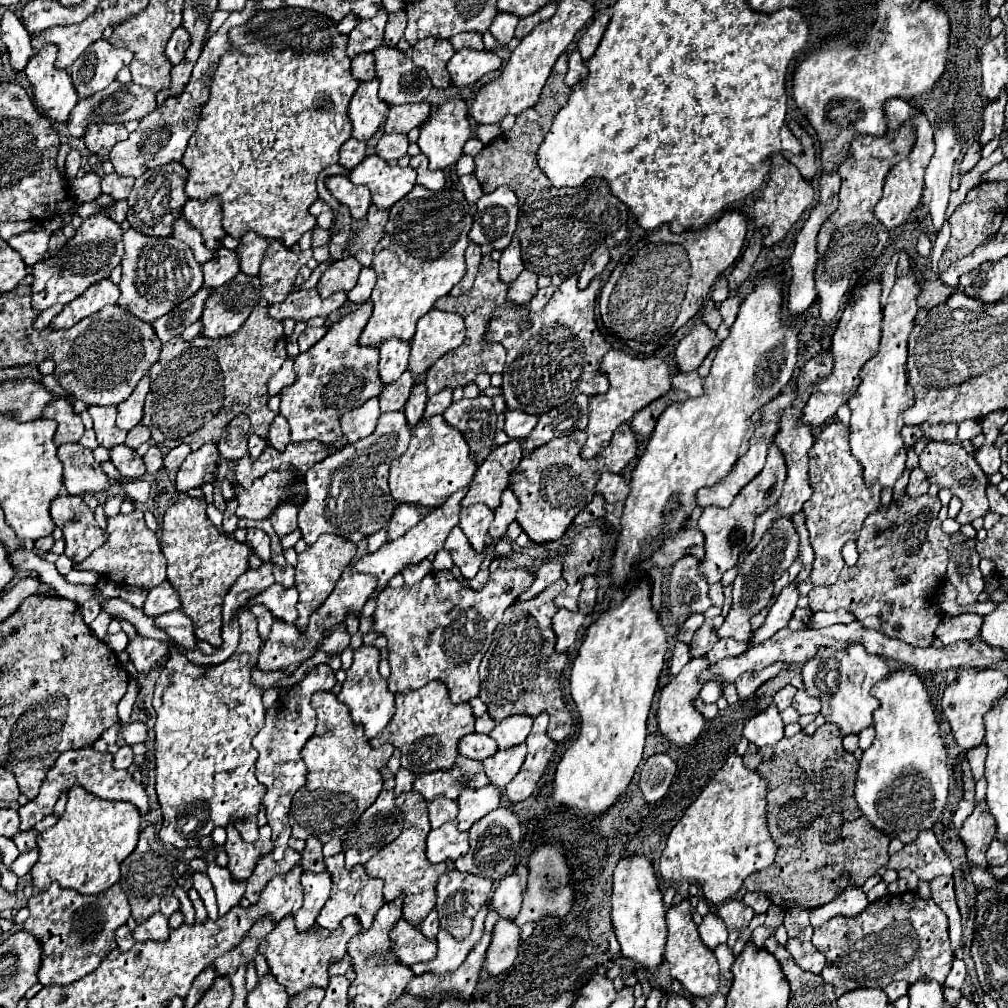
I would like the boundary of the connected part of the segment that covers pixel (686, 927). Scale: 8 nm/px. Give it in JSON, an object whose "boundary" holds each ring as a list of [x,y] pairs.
{"boundary":[[[684,899],[682,903],[670,907],[666,911],[666,923],[668,923],[668,941],[664,959],[670,965],[670,975],[682,983],[682,987],[692,993],[694,997],[708,997],[718,991],[718,961],[714,953],[702,943],[698,935],[698,927],[692,921],[690,915],[690,903]]]}

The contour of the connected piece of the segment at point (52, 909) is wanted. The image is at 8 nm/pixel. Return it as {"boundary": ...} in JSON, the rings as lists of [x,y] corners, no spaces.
{"boundary":[[[52,883],[48,889],[36,891],[28,899],[28,909],[30,917],[24,923],[24,931],[38,937],[44,951],[38,971],[38,981],[42,985],[68,985],[92,973],[102,959],[116,949],[114,933],[130,917],[130,903],[120,883],[114,883],[98,895],[82,895]]]}

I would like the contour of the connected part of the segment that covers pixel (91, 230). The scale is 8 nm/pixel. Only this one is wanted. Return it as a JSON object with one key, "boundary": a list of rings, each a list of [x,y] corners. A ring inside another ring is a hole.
{"boundary":[[[98,213],[98,215],[84,219],[76,235],[66,243],[64,249],[60,249],[54,257],[40,261],[32,269],[32,275],[34,275],[32,307],[38,311],[44,311],[56,303],[66,305],[78,295],[82,295],[82,291],[86,291],[92,283],[108,277],[110,271],[120,263],[124,255],[120,237],[122,237],[122,227],[110,217]]]}

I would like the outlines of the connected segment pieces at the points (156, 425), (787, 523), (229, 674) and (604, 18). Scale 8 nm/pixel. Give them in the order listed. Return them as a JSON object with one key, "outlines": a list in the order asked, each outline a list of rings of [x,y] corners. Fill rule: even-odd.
{"outlines":[[[[264,299],[254,307],[250,317],[234,335],[222,339],[206,339],[200,335],[192,341],[184,341],[180,337],[170,339],[168,343],[162,345],[162,353],[150,369],[152,383],[146,395],[142,423],[150,427],[152,439],[158,445],[170,449],[180,443],[186,443],[190,445],[192,451],[196,451],[208,441],[218,441],[224,427],[238,413],[246,413],[250,417],[252,433],[266,437],[272,419],[276,417],[276,413],[272,413],[268,407],[268,381],[282,367],[284,359],[286,359],[286,337],[282,331],[282,321],[276,321],[270,315],[266,315]]],[[[776,519],[772,529],[766,531],[762,541],[754,547],[754,551],[746,553],[744,563],[738,569],[738,577],[732,585],[732,609],[718,629],[718,637],[732,637],[736,641],[748,641],[752,633],[750,617],[760,613],[772,599],[774,581],[782,577],[782,573],[796,561],[798,557],[798,533],[790,519]]],[[[14,551],[8,559],[16,571],[36,571],[42,583],[56,589],[56,595],[78,605],[98,599],[102,611],[112,617],[124,617],[142,637],[168,642],[170,659],[156,681],[152,697],[156,711],[156,793],[164,815],[160,839],[178,849],[196,847],[198,839],[210,835],[214,827],[226,827],[230,821],[236,821],[242,837],[254,843],[258,839],[256,815],[262,805],[264,787],[254,777],[258,751],[252,747],[252,739],[264,725],[264,707],[262,689],[252,683],[252,669],[262,649],[262,637],[258,635],[252,613],[242,611],[240,615],[242,635],[230,659],[220,665],[196,665],[162,629],[156,629],[154,619],[144,615],[142,609],[120,597],[102,599],[94,585],[68,583],[56,571],[54,563],[44,561],[34,551]],[[246,615],[250,615],[250,623],[246,623]]],[[[600,15],[600,17],[596,17],[594,19],[594,23],[584,31],[584,35],[580,37],[580,41],[578,41],[578,51],[580,51],[580,55],[582,55],[582,59],[584,61],[588,61],[592,55],[594,55],[594,51],[598,49],[598,45],[600,45],[600,41],[602,41],[602,35],[604,35],[604,31],[606,31],[606,27],[608,27],[608,15]]]]}

